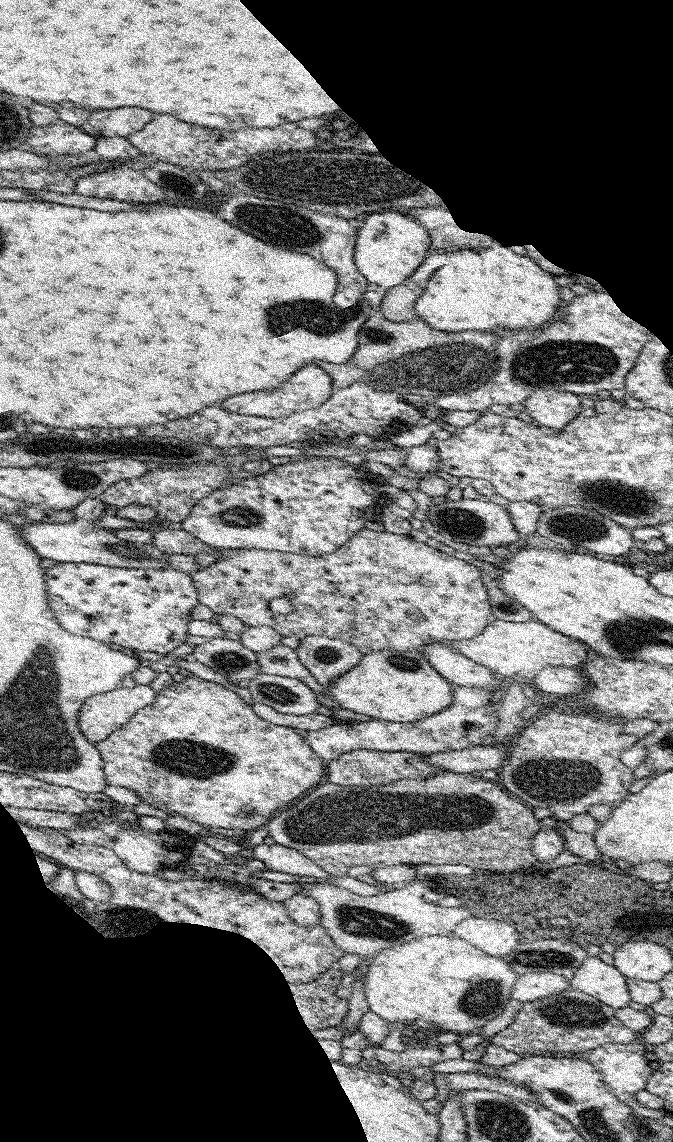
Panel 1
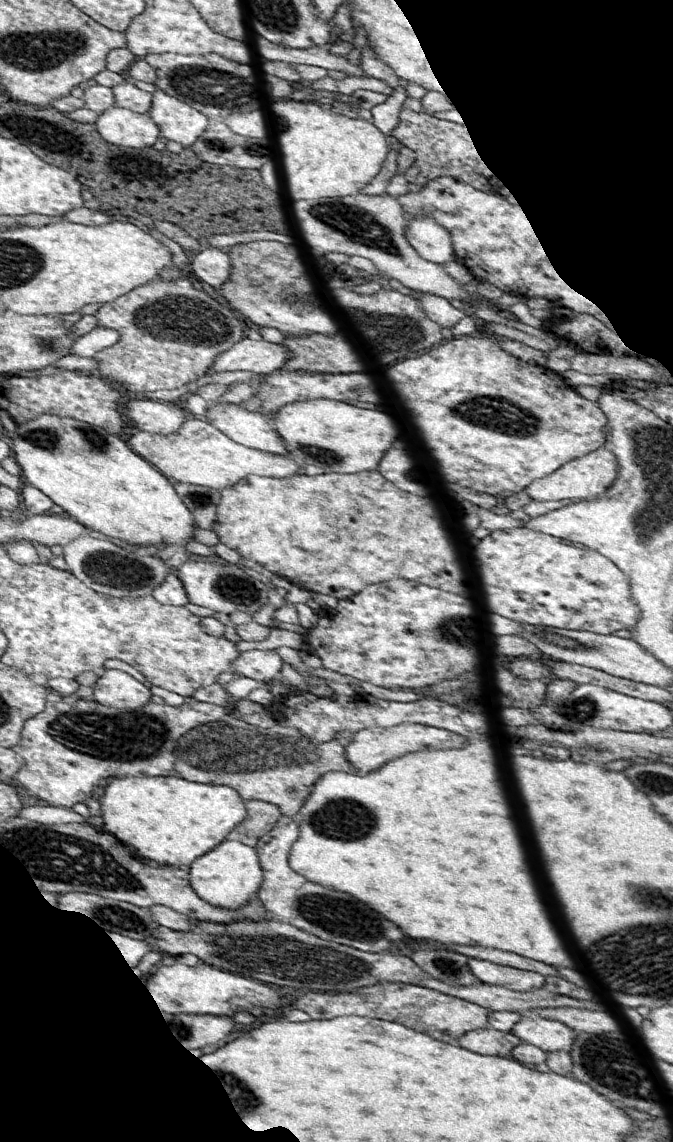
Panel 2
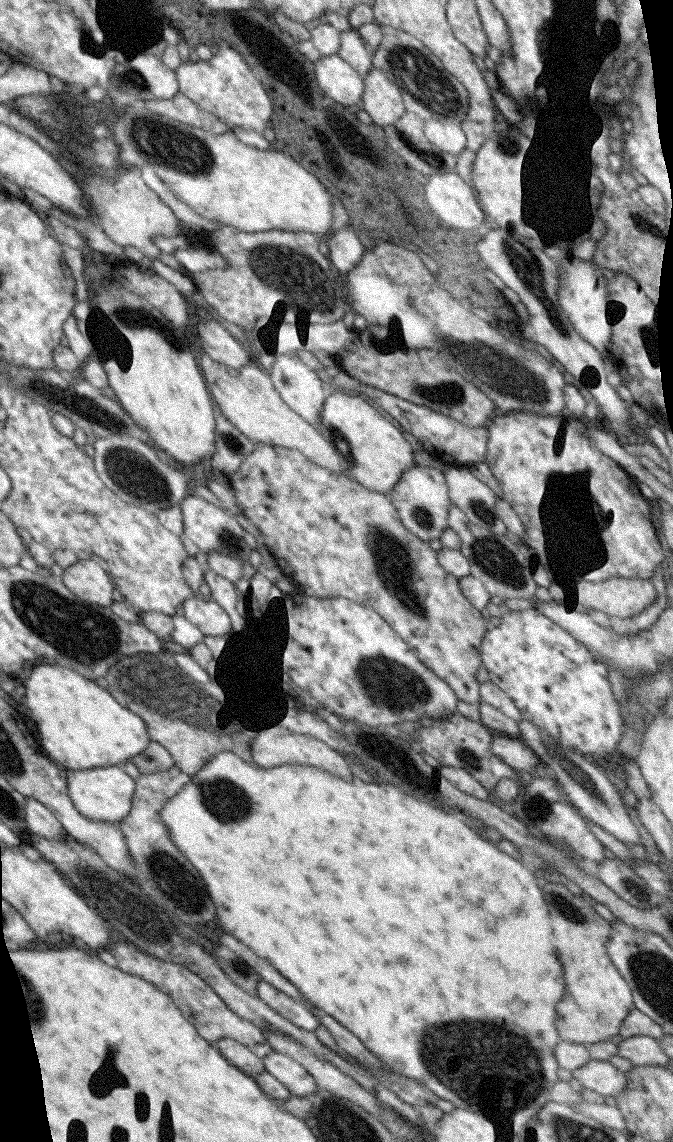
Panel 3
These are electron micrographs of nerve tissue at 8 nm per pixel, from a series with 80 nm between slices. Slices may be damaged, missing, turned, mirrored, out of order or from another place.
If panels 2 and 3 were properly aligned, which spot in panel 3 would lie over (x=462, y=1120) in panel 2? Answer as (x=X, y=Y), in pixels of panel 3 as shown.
(x=184, y=1117)

